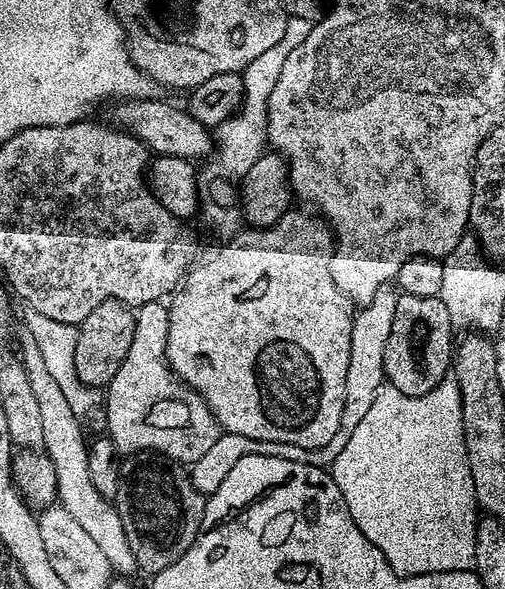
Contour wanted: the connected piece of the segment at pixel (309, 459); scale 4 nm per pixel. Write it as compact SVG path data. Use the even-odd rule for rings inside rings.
M390 286L382 287L377 293L373 293L373 301L362 304L354 312L351 324L351 336L349 337L349 373L343 375L345 394L343 408L341 409L341 425L336 429L333 438L328 439L325 445L314 449L302 447L290 447L285 441L268 441L266 439L250 439L241 437L237 433L223 433L217 441L213 441L213 449L205 453L197 462L190 464L189 474L191 484L200 491L204 497L210 497L229 477L229 469L241 461L246 455L260 455L261 457L281 457L285 461L297 461L301 465L313 465L326 468L334 464L337 453L349 445L349 437L353 437L353 429L365 418L365 413L377 401L377 389L385 382L383 366L385 365L385 345L389 342L389 332L393 330L393 317L397 310L397 301L400 292Z

